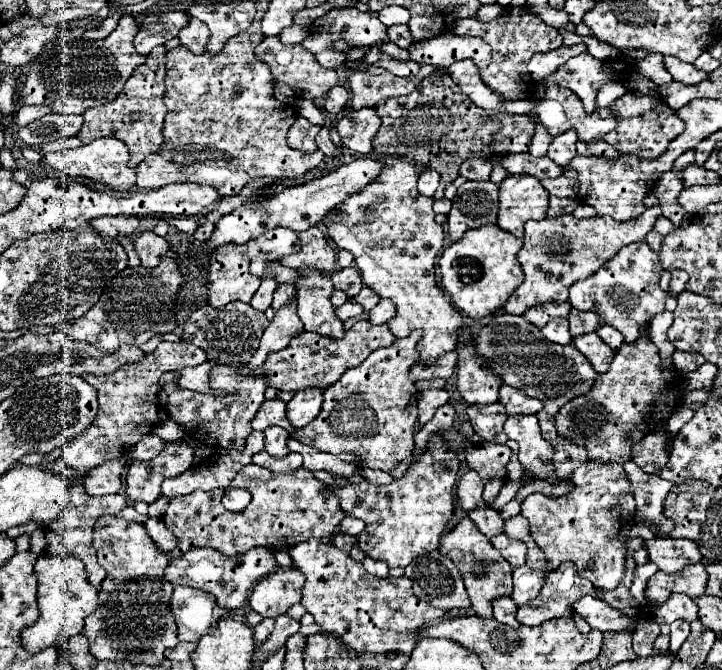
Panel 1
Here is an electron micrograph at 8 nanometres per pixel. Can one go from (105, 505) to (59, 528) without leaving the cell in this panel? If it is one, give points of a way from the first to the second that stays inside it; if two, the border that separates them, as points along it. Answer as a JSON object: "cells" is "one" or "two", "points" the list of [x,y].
{"cells":"one","points":[[80,513]]}

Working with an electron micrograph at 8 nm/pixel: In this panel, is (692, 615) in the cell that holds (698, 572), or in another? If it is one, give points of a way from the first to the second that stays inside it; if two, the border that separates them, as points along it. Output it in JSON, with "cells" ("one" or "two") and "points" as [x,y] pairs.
{"cells":"two","points":[[653,620],[657,608],[668,601],[674,593],[685,593],[694,600]]}

